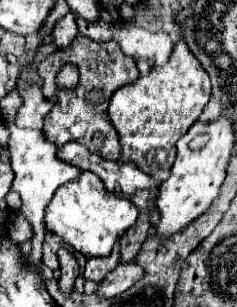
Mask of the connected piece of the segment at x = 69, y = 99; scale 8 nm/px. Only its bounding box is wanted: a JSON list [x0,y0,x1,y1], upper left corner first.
[37,35,139,161]

